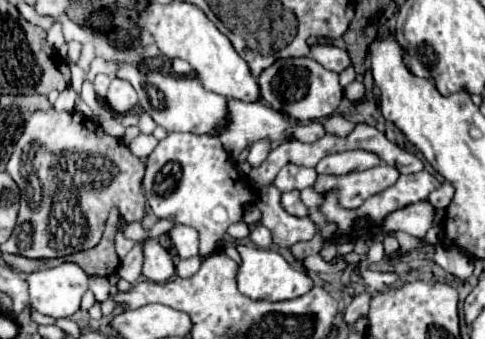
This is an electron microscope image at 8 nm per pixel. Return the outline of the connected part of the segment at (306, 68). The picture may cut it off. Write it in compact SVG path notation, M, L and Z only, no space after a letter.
M312 58L276 60L270 68L266 68L258 76L258 84L262 90L262 98L270 108L282 114L288 114L300 122L312 122L318 118L332 116L342 100L342 88L338 86L338 74L334 74L332 70L326 70Z

